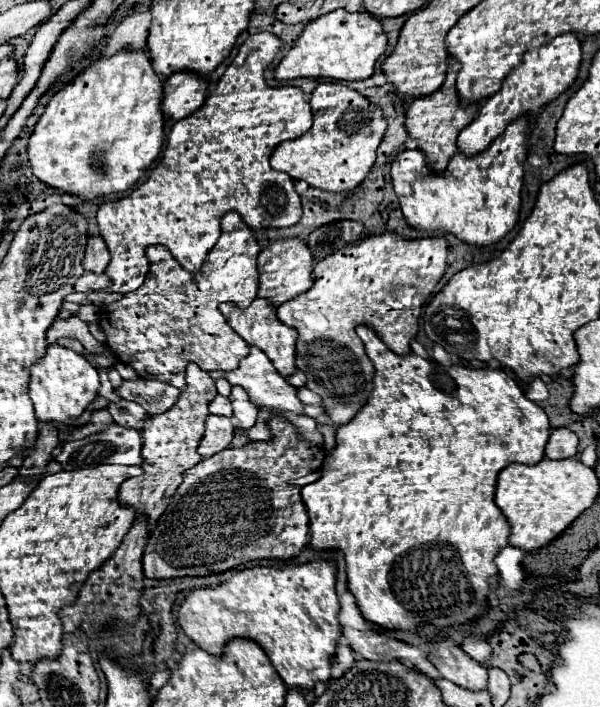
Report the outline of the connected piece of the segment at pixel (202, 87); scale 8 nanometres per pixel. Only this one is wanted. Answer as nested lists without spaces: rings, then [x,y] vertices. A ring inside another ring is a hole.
[[[176,72],[164,80],[162,110],[174,120],[194,114],[206,100],[208,80],[194,76],[194,72]]]

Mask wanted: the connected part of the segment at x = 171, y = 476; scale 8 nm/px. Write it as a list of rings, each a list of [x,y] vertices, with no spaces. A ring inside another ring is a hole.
[[[188,364],[186,366],[186,388],[180,390],[176,404],[164,414],[150,416],[150,420],[146,420],[146,428],[142,428],[144,474],[136,476],[134,480],[122,482],[118,498],[124,506],[132,506],[136,508],[136,512],[146,514],[150,528],[154,528],[156,520],[166,510],[170,496],[182,484],[184,472],[202,460],[202,456],[196,452],[196,446],[204,434],[204,422],[210,414],[208,404],[214,396],[216,396],[216,386],[214,386],[212,376],[206,370],[198,368],[198,364]]]

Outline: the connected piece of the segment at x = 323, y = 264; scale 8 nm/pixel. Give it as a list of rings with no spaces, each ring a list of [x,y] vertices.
[[[396,232],[372,234],[326,256],[326,260],[318,260],[314,286],[278,306],[278,318],[298,330],[296,368],[306,374],[306,386],[322,398],[334,424],[342,426],[352,420],[372,390],[374,368],[354,328],[366,324],[390,350],[410,352],[420,310],[446,268],[448,244],[444,236],[406,240]]]

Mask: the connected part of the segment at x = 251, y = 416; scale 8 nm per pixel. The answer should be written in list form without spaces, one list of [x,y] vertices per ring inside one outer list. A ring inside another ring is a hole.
[[[232,386],[232,394],[230,394],[230,402],[234,408],[234,418],[238,422],[240,428],[252,428],[256,422],[256,406],[248,400],[248,394],[244,392],[244,388]]]

